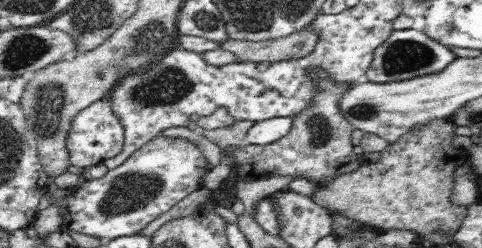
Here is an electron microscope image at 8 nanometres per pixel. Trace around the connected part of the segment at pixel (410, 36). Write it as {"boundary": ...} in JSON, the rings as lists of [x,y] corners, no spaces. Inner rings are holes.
{"boundary":[[[423,29],[395,30],[391,37],[374,51],[374,59],[370,69],[366,71],[364,80],[374,83],[390,83],[431,75],[442,72],[455,61],[456,57],[450,48],[426,36]]]}

